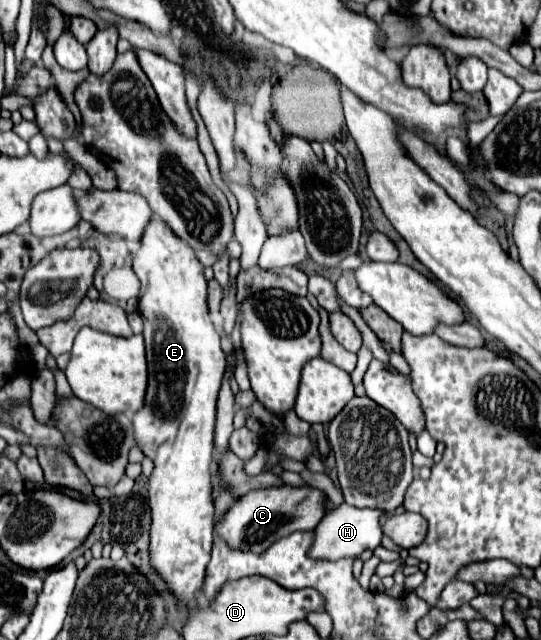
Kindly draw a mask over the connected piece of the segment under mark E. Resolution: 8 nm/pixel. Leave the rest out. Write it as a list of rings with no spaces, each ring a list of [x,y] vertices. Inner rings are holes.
[[[152,220],[140,238],[140,248],[132,254],[132,270],[140,278],[142,292],[138,312],[144,320],[144,340],[148,358],[148,392],[146,404],[134,414],[134,432],[142,452],[154,460],[154,472],[150,476],[150,558],[158,574],[166,580],[176,598],[190,606],[196,602],[196,592],[202,590],[204,570],[212,550],[212,438],[216,422],[216,398],[220,382],[226,370],[226,356],[222,360],[220,336],[208,316],[204,266],[196,258],[194,250],[176,238],[168,224]]]

